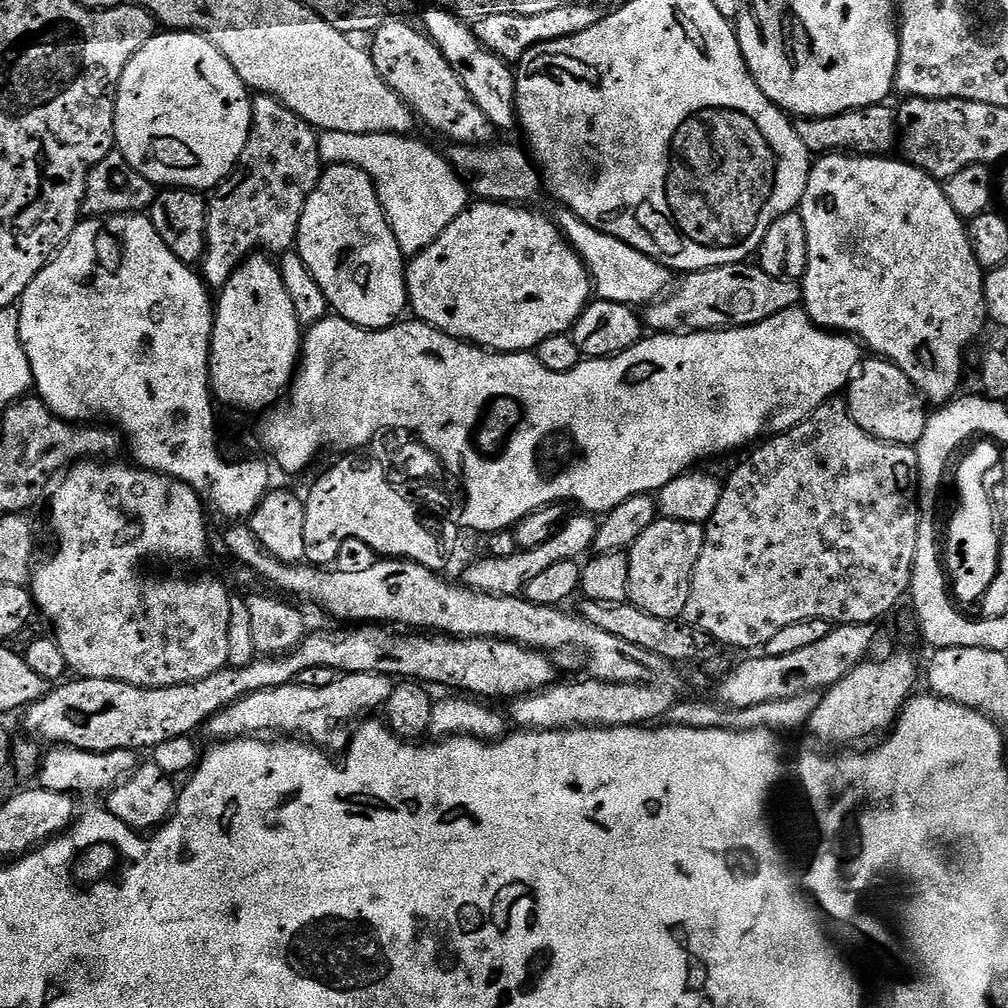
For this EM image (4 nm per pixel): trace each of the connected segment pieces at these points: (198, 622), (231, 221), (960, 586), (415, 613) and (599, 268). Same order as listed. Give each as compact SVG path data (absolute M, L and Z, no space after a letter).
M85 458L72 465L59 477L55 485L56 493L52 496L52 509L48 512L48 520L52 523L52 532L56 535L56 553L52 560L33 571L30 581L30 591L33 605L56 627L54 638L65 656L69 669L77 677L86 680L113 680L126 682L139 688L165 688L198 682L202 678L210 678L218 670L229 667L230 654L230 602L232 596L224 589L220 580L212 576L200 576L197 580L159 580L156 576L147 576L140 563L147 556L156 560L200 560L208 552L208 520L204 517L206 504L196 489L189 484L173 482L169 477L159 472L149 472L147 468L128 464L112 464L116 462L97 462Z
M263 94L257 95L252 102L252 129L248 135L246 146L240 155L240 160L236 163L236 169L222 183L216 185L214 194L212 194L216 196L209 195L207 197L208 217L206 218L206 246L204 247L204 259L202 261L202 279L209 289L219 290L223 288L224 283L230 278L230 274L234 274L234 270L247 256L259 253L261 250L268 254L283 254L295 245L302 210L306 206L310 194L315 190L317 182L320 181L321 171L320 137L317 129L305 122L298 114L294 114L294 110L287 108L278 98Z
M990 438L988 446L972 446L969 440L958 449L959 455L964 455L960 465L956 468L956 496L960 501L956 504L956 513L952 516L952 524L958 531L964 532L960 536L960 544L964 548L952 548L943 553L944 577L946 588L958 592L960 598L956 598L952 605L953 611L957 611L964 618L976 621L980 618L980 606L986 602L986 598L976 598L978 594L988 592L988 583L994 578L994 558L996 558L996 532L990 522L986 492L980 484L984 472L996 462L996 448L994 438Z
M251 527L229 528L232 529L225 534L224 544L238 563L245 564L266 583L273 584L277 593L289 597L304 596L321 604L330 615L348 620L344 622L387 622L392 626L409 624L412 630L431 630L457 638L481 636L491 640L511 640L514 644L523 644L525 648L534 648L545 654L580 652L586 657L587 675L591 679L615 684L647 684L655 681L656 675L666 668L665 660L658 654L642 650L642 646L634 646L634 642L622 642L622 638L614 638L614 634L598 630L598 626L586 622L578 614L571 616L564 612L568 610L560 606L538 606L524 599L523 595L482 594L465 588L460 582L451 584L440 577L439 571L403 558L384 558L379 561L381 564L372 564L361 572L328 572L332 570L307 562L287 564L264 549Z
M564 210L561 213L561 216L558 216L558 227L572 248L584 259L588 274L592 278L595 295L599 299L629 306L647 306L661 299L669 291L674 276L664 265L634 250L634 246L610 234L599 232L597 228L590 226L587 220L578 218L573 212Z

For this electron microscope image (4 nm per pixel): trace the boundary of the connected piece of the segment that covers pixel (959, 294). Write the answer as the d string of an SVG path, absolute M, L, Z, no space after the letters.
M824 154L819 157L820 160L811 165L808 170L808 181L806 182L806 190L804 191L804 197L801 198L798 205L798 211L802 222L806 222L806 246L808 247L808 269L804 275L802 281L802 304L806 309L807 314L815 324L819 324L822 328L827 328L834 332L839 332L841 334L847 334L855 338L865 349L868 348L869 353L875 354L877 357L889 360L892 364L897 364L898 367L903 370L904 373L912 379L917 388L920 389L921 393L929 401L933 400L933 405L944 406L949 403L961 391L960 379L964 376L964 355L968 352L968 347L979 338L984 332L984 324L989 323L988 319L988 307L986 306L986 298L984 297L984 277L986 275L985 269L981 268L979 262L976 261L976 255L972 249L972 243L968 241L968 229L966 227L965 221L956 213L954 206L950 206L950 202L946 198L944 189L942 187L941 181L935 180L930 174L926 174L920 168L915 168L914 165L905 162L903 159L897 158L897 160L888 160L892 158L881 158L880 156L858 156L855 154Z

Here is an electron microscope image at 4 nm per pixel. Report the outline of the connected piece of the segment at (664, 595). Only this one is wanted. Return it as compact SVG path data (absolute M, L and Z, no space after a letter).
M658 518L627 549L630 562L630 590L628 600L634 606L654 614L654 618L681 619L690 598L690 586L694 578L694 566L704 545L703 527L694 522L678 522Z

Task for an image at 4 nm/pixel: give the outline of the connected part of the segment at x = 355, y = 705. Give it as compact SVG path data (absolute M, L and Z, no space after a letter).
M349 672L337 678L332 685L321 688L293 682L270 690L258 690L211 716L206 732L209 732L213 736L211 739L216 742L276 732L272 734L303 738L325 754L343 754L352 742L356 716L367 717L372 714L367 712L372 712L375 708L376 711L383 709L393 687L393 677L377 672Z

